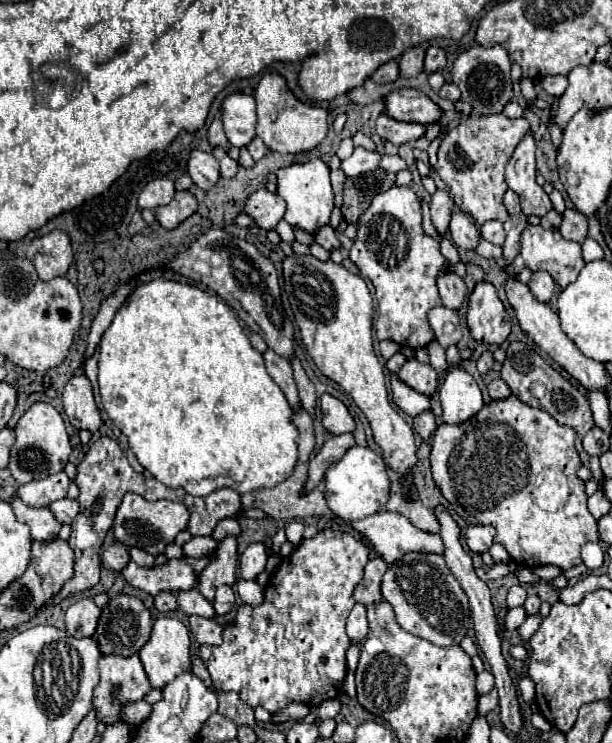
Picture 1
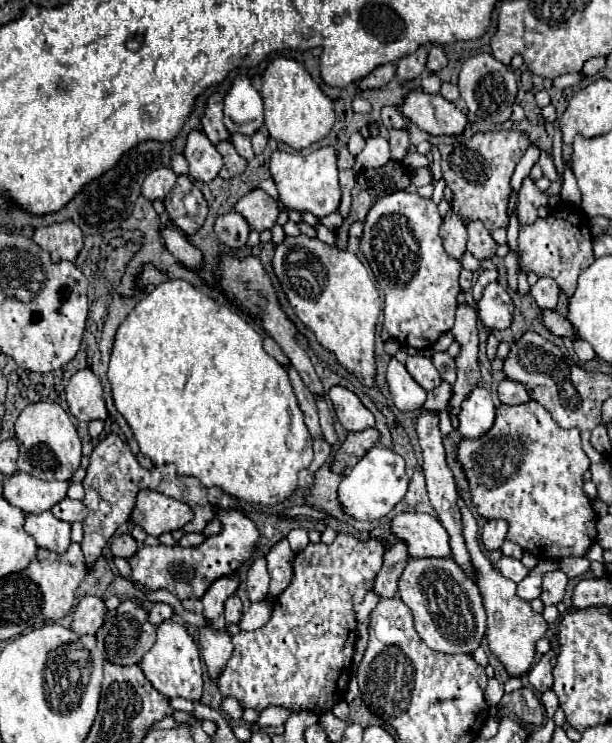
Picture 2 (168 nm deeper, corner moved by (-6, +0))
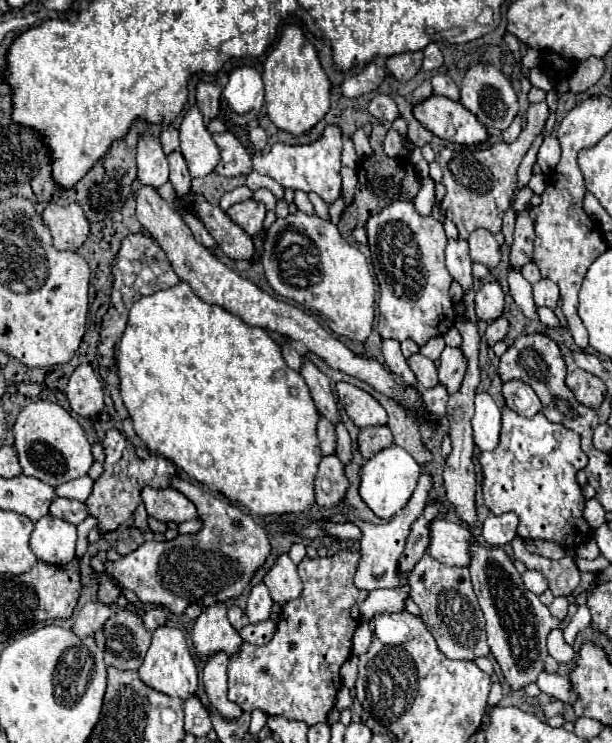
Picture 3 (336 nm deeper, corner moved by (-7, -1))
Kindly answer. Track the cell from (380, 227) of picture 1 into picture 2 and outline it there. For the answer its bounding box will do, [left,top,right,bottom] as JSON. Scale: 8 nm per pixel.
[361,191,461,349]

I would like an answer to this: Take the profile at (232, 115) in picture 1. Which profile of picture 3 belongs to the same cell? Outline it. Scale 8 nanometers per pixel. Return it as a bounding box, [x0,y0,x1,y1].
[222,66,264,114]

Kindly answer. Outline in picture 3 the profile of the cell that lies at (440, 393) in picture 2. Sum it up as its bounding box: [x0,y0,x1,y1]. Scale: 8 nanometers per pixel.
[438,346,466,394]

